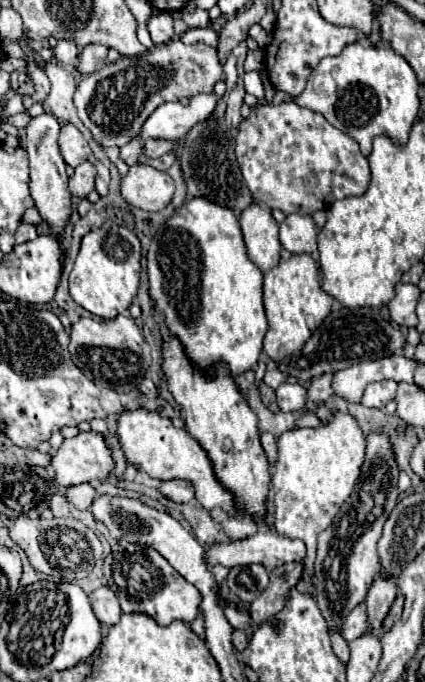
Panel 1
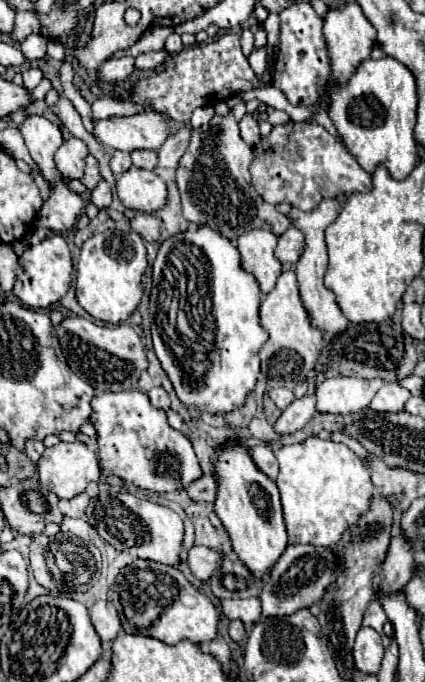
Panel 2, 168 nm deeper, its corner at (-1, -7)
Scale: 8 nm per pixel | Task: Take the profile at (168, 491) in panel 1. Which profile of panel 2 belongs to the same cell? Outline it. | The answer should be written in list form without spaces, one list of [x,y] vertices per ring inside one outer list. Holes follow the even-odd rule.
[[[206,473],[198,481],[188,485],[188,495],[194,501],[210,501],[210,503],[214,503],[216,491],[218,491],[218,481],[214,481],[214,473]]]

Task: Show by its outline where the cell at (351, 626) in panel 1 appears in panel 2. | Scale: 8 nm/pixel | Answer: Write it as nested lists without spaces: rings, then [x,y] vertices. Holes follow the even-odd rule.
[[[374,599],[372,601],[372,605],[368,607],[368,611],[366,611],[366,615],[364,615],[364,623],[362,625],[366,625],[366,627],[372,627],[372,629],[376,629],[376,631],[382,631],[382,625],[386,623],[386,613],[384,613],[384,609],[382,609],[382,605],[380,605],[380,601],[378,599]]]

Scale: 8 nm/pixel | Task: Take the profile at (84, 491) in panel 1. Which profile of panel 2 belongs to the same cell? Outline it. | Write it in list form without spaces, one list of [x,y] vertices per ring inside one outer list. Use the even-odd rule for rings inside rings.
[[[80,493],[80,495],[74,497],[74,499],[60,501],[60,503],[58,503],[58,509],[60,509],[66,517],[84,517],[88,499],[90,499],[90,497],[88,497],[86,493]]]

